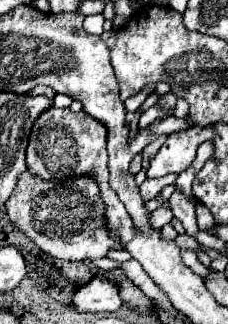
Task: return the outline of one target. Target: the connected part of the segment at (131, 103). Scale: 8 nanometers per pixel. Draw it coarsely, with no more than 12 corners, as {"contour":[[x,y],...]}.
{"contour":[[155,84],[144,86],[124,102],[128,112],[135,112],[155,91]]}

